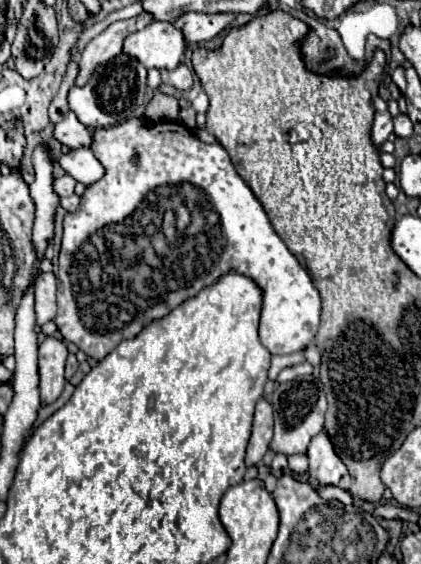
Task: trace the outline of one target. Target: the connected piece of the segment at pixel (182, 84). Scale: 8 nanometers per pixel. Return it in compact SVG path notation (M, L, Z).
M181 63L179 67L171 69L171 71L163 69L163 71L161 71L161 79L163 79L163 83L173 85L175 89L183 89L183 91L191 89L191 85L193 85L193 75L191 75L189 67L183 65L183 63Z

